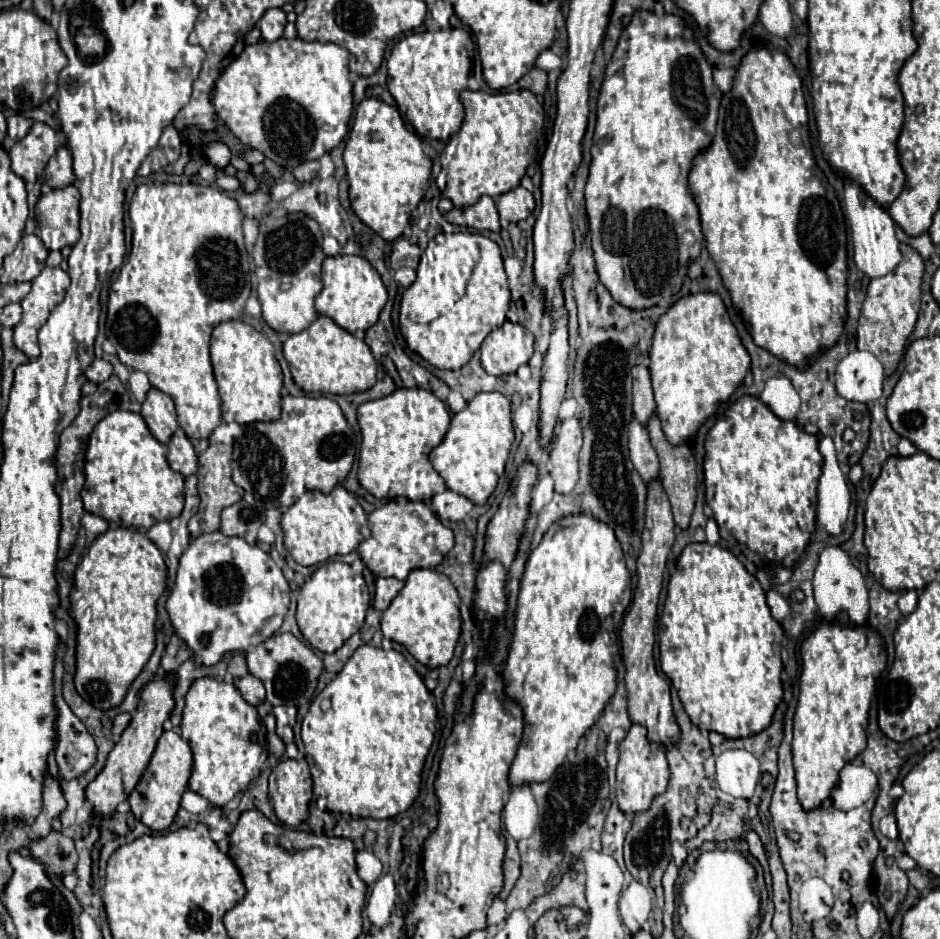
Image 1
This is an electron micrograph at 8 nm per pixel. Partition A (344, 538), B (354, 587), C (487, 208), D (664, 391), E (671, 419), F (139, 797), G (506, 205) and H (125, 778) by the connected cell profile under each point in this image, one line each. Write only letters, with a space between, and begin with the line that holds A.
A
B
C
D E
F
G
H

